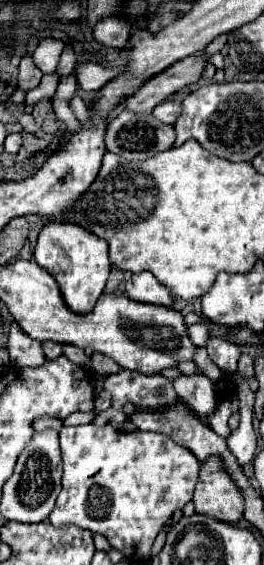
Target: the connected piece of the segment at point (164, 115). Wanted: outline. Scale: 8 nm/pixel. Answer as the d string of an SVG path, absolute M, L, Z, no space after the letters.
M171 99L159 103L159 105L153 109L153 115L155 115L161 123L175 123L175 119L179 117L179 113L181 113L181 103L171 101Z

